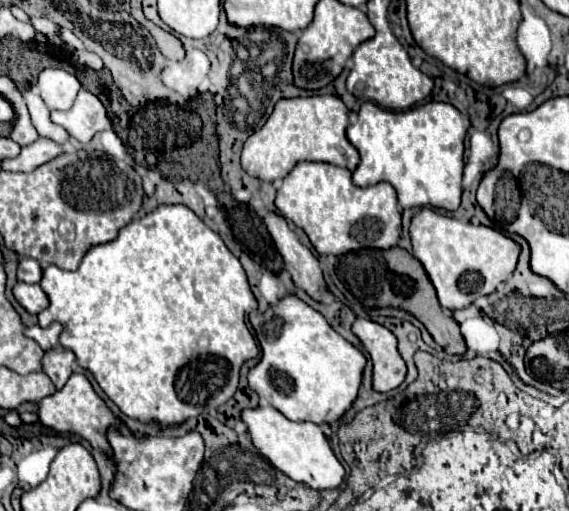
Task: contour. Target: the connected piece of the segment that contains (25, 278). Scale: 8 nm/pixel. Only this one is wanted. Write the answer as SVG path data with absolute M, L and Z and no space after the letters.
M23 257L19 261L17 279L23 283L39 283L41 281L41 265L31 257Z

